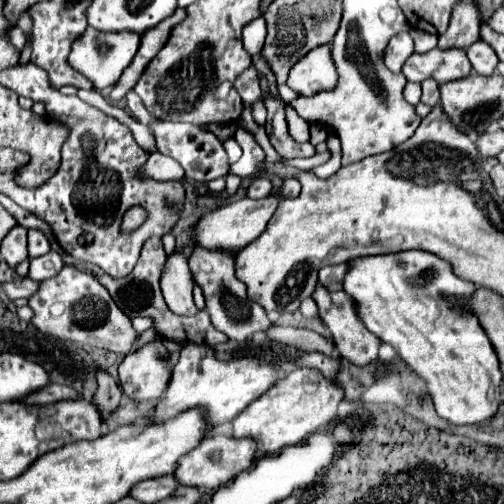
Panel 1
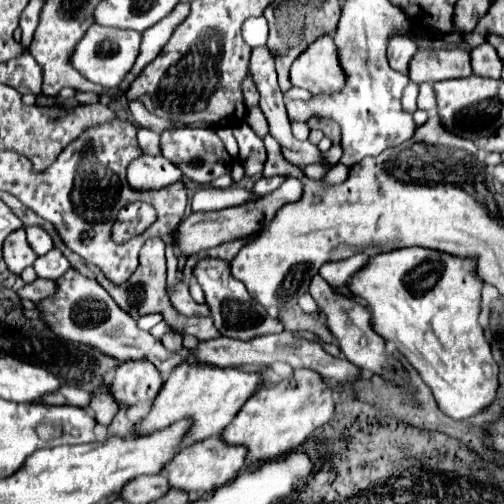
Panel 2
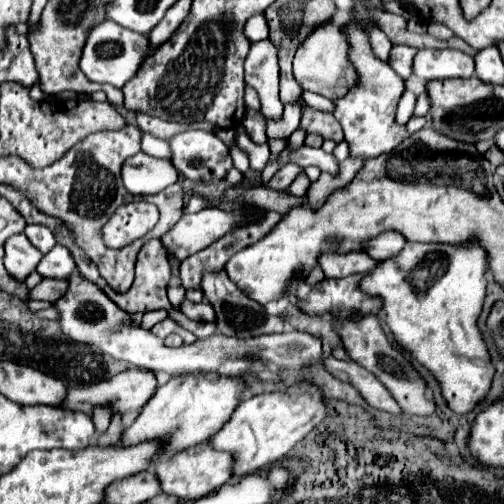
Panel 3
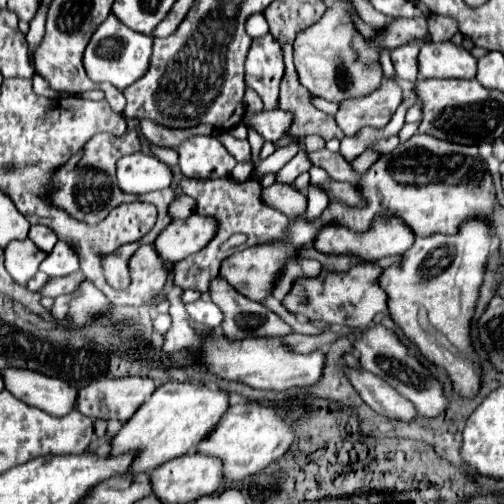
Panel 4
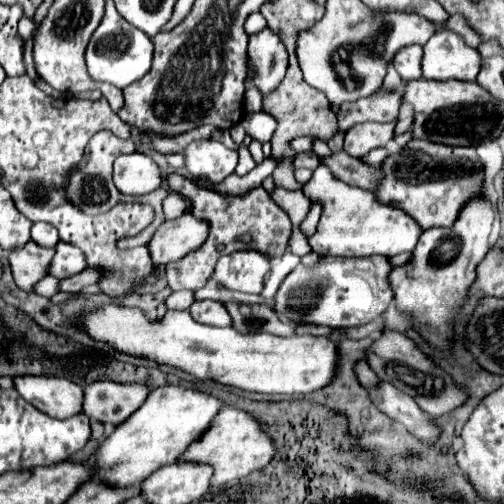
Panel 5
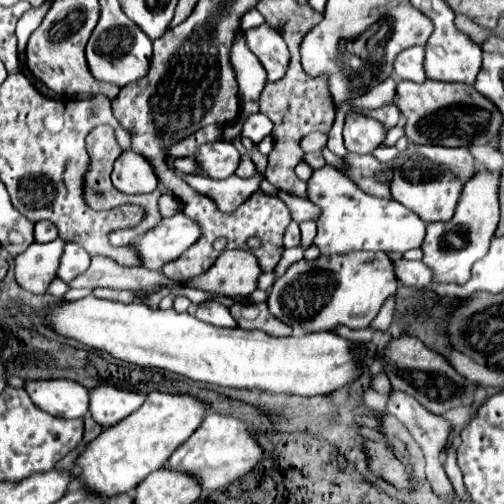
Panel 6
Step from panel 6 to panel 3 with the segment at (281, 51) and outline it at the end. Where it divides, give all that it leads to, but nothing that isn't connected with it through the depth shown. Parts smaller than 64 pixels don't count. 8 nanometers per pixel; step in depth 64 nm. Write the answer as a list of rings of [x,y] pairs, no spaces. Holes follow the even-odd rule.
[[[270,40],[254,42],[246,62],[244,62],[244,80],[248,86],[252,86],[262,102],[260,112],[266,118],[278,118],[284,110],[280,98],[278,98],[278,78],[280,78],[280,66],[278,66],[278,52],[276,46]]]

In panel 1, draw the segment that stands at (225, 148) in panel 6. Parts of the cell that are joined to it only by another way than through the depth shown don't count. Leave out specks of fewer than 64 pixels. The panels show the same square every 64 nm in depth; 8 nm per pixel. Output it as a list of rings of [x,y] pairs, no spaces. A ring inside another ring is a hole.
[[[160,122],[150,126],[156,134],[156,146],[158,146],[158,152],[164,154],[164,156],[170,156],[174,158],[186,172],[186,178],[188,180],[194,180],[194,182],[210,182],[214,178],[220,178],[220,176],[226,176],[228,174],[228,156],[226,156],[226,150],[222,146],[222,142],[218,140],[218,136],[210,130],[204,132],[202,126],[196,126],[196,124],[184,124],[184,122]]]

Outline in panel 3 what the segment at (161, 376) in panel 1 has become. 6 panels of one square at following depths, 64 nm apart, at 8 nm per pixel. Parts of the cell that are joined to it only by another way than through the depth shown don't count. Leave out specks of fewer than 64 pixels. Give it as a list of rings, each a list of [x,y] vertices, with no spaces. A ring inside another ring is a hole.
[[[124,370],[124,372],[120,372],[114,378],[104,380],[104,382],[98,382],[98,384],[86,386],[86,388],[70,388],[68,400],[64,400],[64,408],[90,414],[96,406],[108,406],[114,414],[126,414],[126,412],[142,408],[152,398],[154,392],[156,392],[156,376],[152,372]]]

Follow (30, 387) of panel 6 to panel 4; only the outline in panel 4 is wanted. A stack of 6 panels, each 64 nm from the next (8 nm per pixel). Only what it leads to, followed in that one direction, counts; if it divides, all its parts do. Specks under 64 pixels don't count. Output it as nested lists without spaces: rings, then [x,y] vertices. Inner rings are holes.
[[[30,370],[2,372],[6,390],[28,406],[36,406],[50,416],[66,416],[76,410],[78,390],[60,378],[50,378]]]

